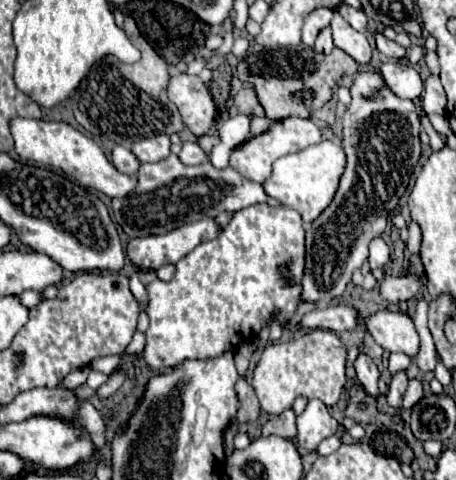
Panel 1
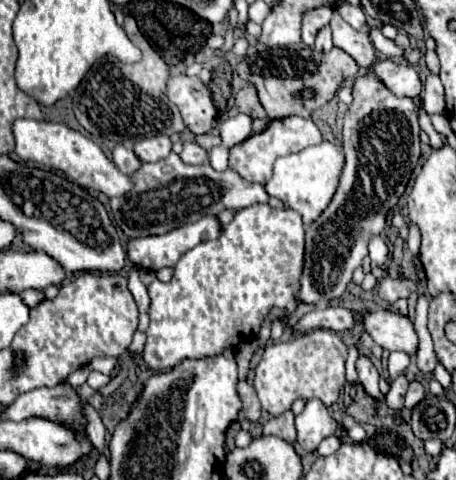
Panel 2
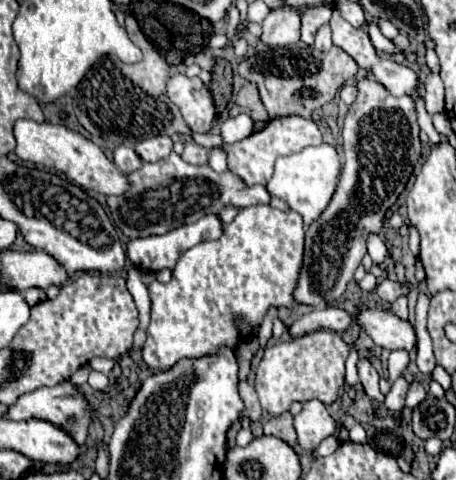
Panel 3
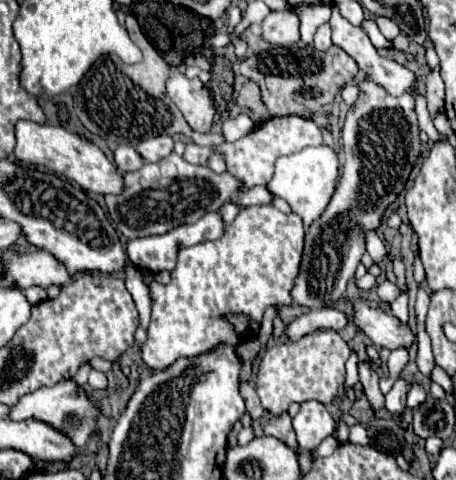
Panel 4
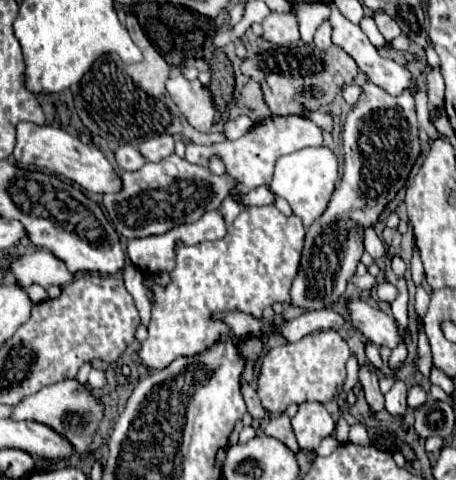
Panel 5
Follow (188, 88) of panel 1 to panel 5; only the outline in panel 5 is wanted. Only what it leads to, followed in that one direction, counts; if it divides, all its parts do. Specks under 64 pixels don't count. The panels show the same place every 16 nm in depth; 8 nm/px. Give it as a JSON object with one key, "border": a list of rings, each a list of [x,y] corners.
{"border":[[[182,74],[166,82],[172,102],[180,108],[188,124],[198,132],[210,132],[214,124],[214,102],[210,90],[196,78],[186,80]]]}

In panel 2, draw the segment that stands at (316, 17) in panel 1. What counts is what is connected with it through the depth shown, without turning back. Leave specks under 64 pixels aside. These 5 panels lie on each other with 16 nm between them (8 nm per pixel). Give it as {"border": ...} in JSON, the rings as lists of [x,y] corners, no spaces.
{"border":[[[316,8],[316,10],[310,10],[306,16],[304,16],[304,26],[302,26],[302,42],[306,46],[314,46],[314,38],[316,38],[316,32],[324,26],[328,26],[332,18],[332,8]]]}

